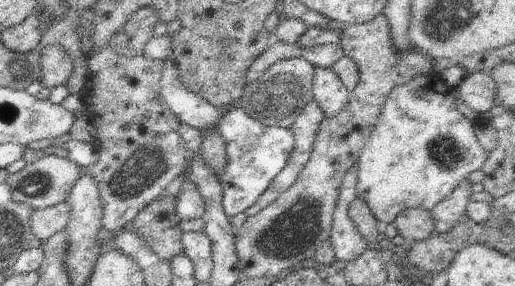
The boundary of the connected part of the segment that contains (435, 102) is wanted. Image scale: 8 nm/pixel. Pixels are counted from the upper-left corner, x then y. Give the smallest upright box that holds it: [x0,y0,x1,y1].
[356,74,490,226]

